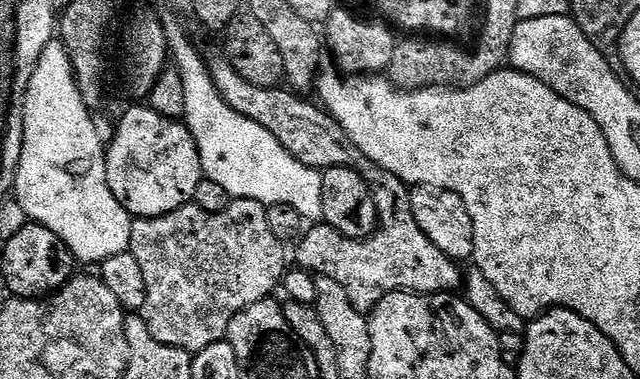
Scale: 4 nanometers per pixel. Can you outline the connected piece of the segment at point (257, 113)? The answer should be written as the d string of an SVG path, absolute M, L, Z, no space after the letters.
M203 48L201 54L212 75L212 83L216 83L216 91L220 91L224 101L237 113L269 129L270 134L306 166L321 171L346 165L357 170L372 191L373 202L378 208L378 230L361 241L358 235L341 233L331 225L311 224L310 230L297 238L297 264L301 268L310 270L318 277L336 279L336 283L348 291L350 302L356 306L361 306L362 301L368 300L370 296L373 298L379 291L383 294L405 291L429 295L454 293L463 288L464 273L459 262L440 251L440 247L436 247L436 243L432 243L432 239L420 231L416 215L412 215L410 189L406 182L364 156L347 137L338 120L330 116L321 104L313 100L305 101L302 98L305 96L286 87L269 89L248 83L248 79L244 79L244 75L232 67L221 48Z

